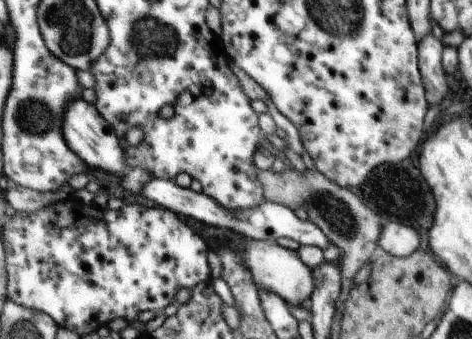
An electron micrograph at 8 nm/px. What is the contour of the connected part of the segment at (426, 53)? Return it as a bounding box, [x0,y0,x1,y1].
[419,34,448,106]

